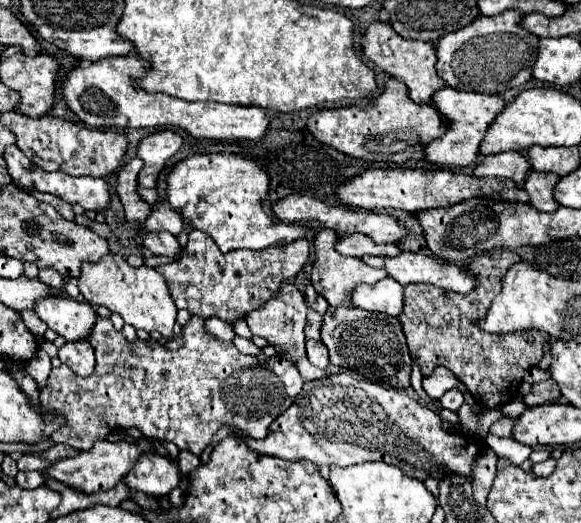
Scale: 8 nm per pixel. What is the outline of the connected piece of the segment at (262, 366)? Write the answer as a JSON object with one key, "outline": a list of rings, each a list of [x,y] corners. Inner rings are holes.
{"outline":[[[97,317],[95,329],[91,331],[91,345],[93,345],[95,357],[97,357],[97,367],[95,367],[93,375],[91,375],[91,377],[79,377],[79,375],[71,373],[71,369],[67,369],[65,365],[61,365],[59,369],[53,369],[53,371],[51,371],[49,381],[47,381],[47,387],[45,387],[45,389],[41,391],[41,395],[39,395],[43,409],[55,409],[55,411],[61,413],[63,417],[67,417],[67,425],[65,425],[63,429],[59,429],[59,433],[55,433],[55,437],[53,437],[51,441],[53,441],[53,443],[65,443],[65,445],[75,447],[75,449],[81,449],[81,451],[89,451],[89,449],[93,447],[93,443],[99,441],[99,439],[105,439],[105,437],[109,435],[109,431],[113,431],[113,429],[117,429],[117,427],[123,427],[123,429],[125,429],[125,427],[137,427],[145,437],[153,437],[153,439],[159,439],[159,441],[173,441],[179,449],[185,449],[185,451],[189,449],[191,453],[201,455],[203,449],[211,443],[215,431],[217,431],[223,423],[227,423],[227,425],[233,427],[233,429],[241,429],[243,433],[247,433],[247,435],[251,435],[251,437],[255,437],[255,439],[263,439],[263,437],[267,435],[267,429],[269,429],[271,421],[279,415],[279,411],[289,409],[289,407],[293,405],[295,397],[299,395],[299,389],[301,389],[303,383],[305,383],[305,381],[301,379],[301,375],[299,375],[299,369],[295,367],[293,361],[289,361],[289,359],[285,359],[285,357],[279,357],[279,355],[275,355],[275,357],[267,357],[267,355],[263,355],[263,353],[261,353],[261,355],[255,355],[255,357],[243,355],[243,353],[239,353],[239,351],[235,349],[233,343],[219,343],[219,341],[215,341],[215,339],[203,329],[203,323],[205,323],[205,321],[199,319],[199,317],[191,317],[189,323],[187,323],[185,329],[183,329],[183,345],[181,345],[177,351],[169,351],[169,349],[163,347],[163,343],[157,343],[157,341],[141,341],[141,339],[137,339],[135,345],[131,345],[119,331],[113,329],[113,323],[111,323],[109,319],[99,319],[99,317]],[[253,379],[265,379],[265,385],[263,385],[265,395],[261,397],[263,403],[261,403],[261,401],[257,403],[253,393],[251,393],[251,397],[249,397],[249,391],[253,391],[255,385],[257,385]]]}

